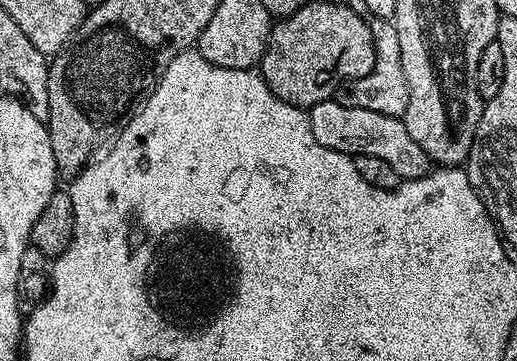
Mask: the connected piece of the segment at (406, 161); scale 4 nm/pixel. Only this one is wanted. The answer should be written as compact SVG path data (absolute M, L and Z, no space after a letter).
M324 100L308 109L311 130L315 134L315 142L327 146L331 150L347 152L350 156L374 156L383 158L399 174L402 180L417 180L420 176L428 176L431 171L429 155L407 134L405 121L399 116L375 114L375 110L355 110L345 108L338 100Z

